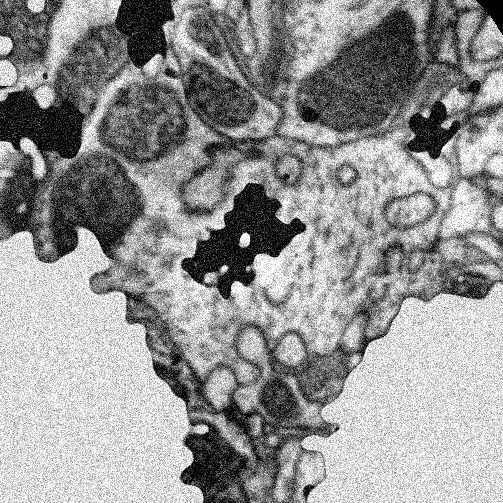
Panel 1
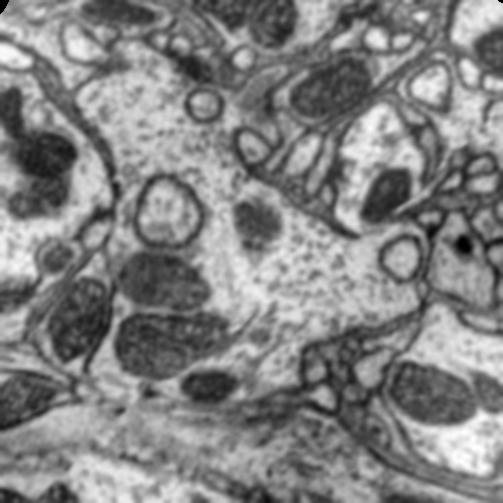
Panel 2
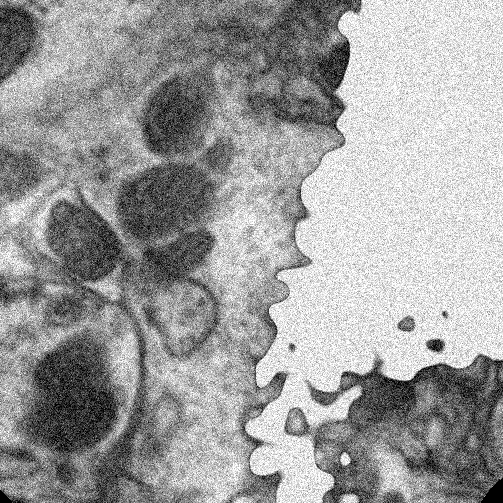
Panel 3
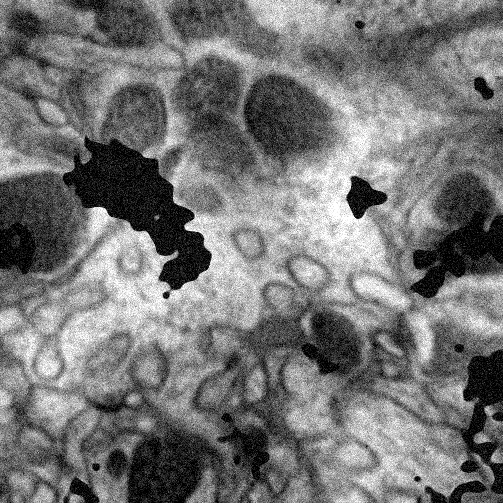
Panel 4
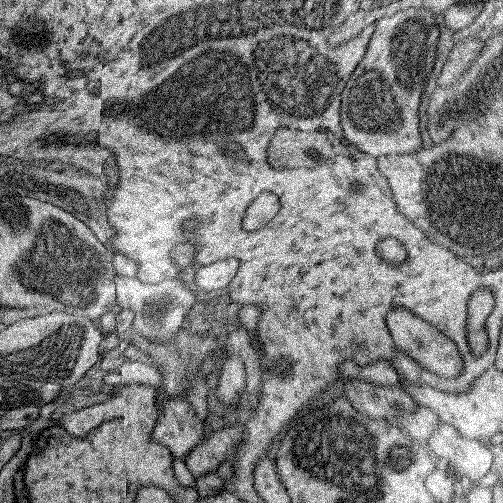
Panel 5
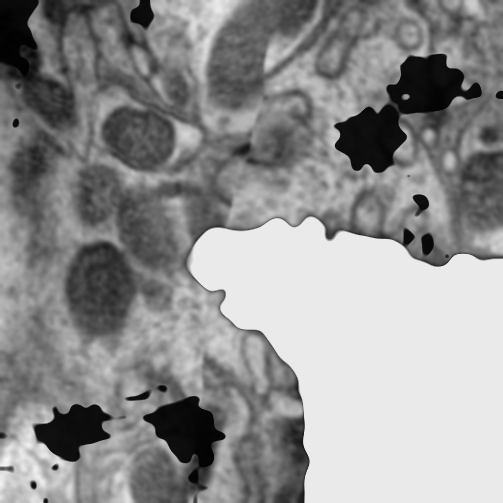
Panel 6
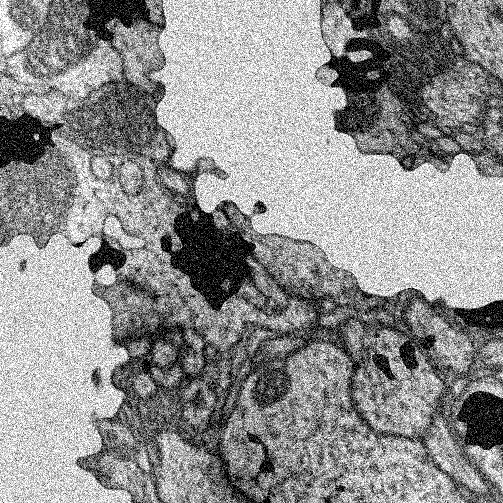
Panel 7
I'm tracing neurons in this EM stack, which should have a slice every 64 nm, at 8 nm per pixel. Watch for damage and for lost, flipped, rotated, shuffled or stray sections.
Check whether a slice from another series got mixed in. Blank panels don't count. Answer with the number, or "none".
7

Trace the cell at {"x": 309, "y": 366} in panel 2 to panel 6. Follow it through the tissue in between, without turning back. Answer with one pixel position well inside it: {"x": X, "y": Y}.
{"x": 134, "y": 384}

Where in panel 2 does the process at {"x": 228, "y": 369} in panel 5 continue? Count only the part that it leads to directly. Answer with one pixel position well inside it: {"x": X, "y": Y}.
{"x": 303, "y": 156}

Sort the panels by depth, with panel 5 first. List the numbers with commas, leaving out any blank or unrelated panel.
5, 1, 4, 6, 3, 2

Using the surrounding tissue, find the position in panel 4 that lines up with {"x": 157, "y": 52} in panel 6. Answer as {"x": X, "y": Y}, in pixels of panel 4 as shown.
{"x": 39, "y": 125}

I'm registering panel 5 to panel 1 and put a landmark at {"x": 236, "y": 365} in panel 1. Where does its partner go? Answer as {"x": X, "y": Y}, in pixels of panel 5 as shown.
{"x": 152, "y": 259}

